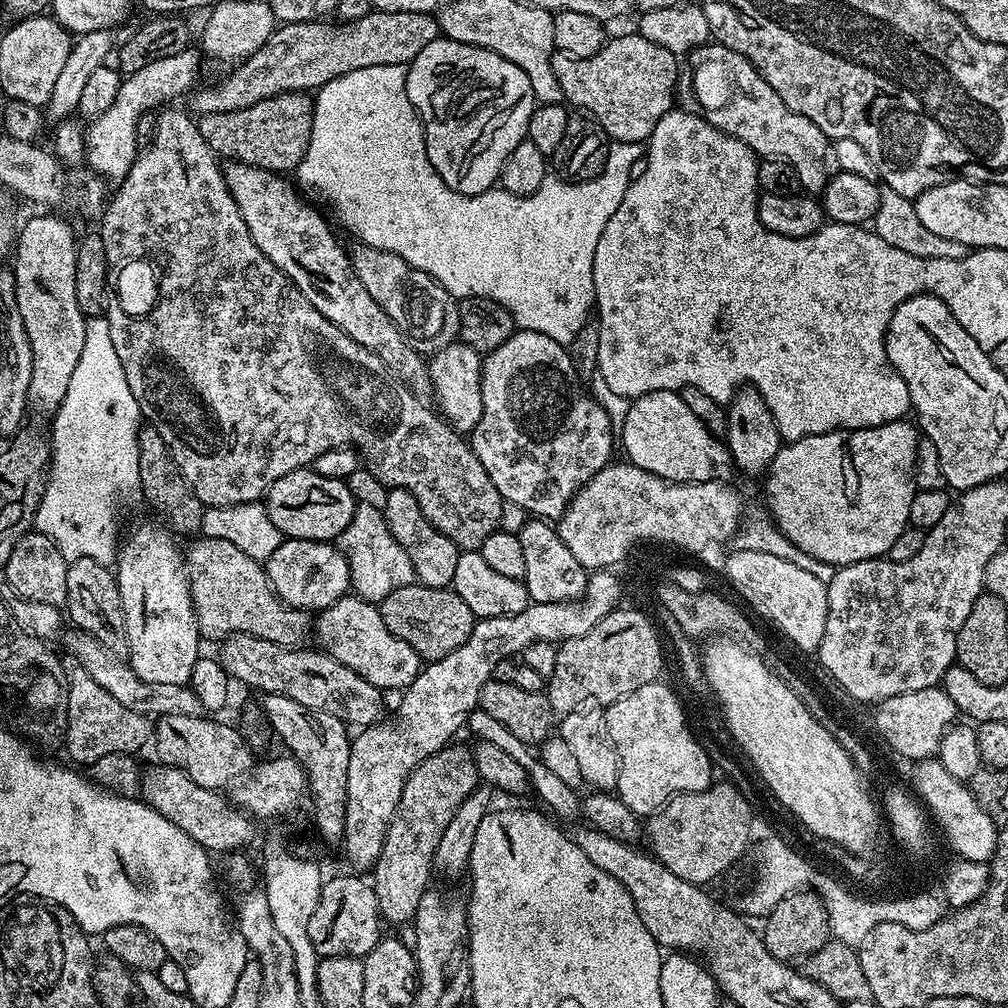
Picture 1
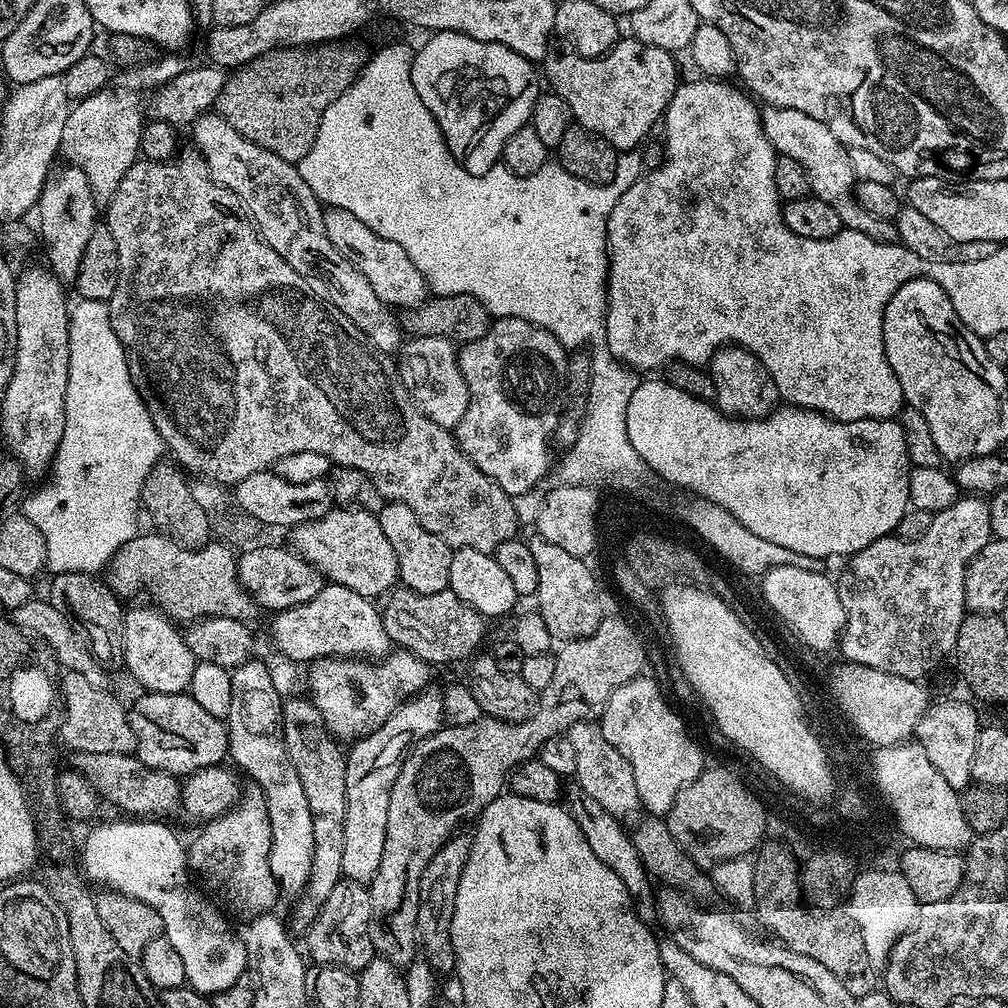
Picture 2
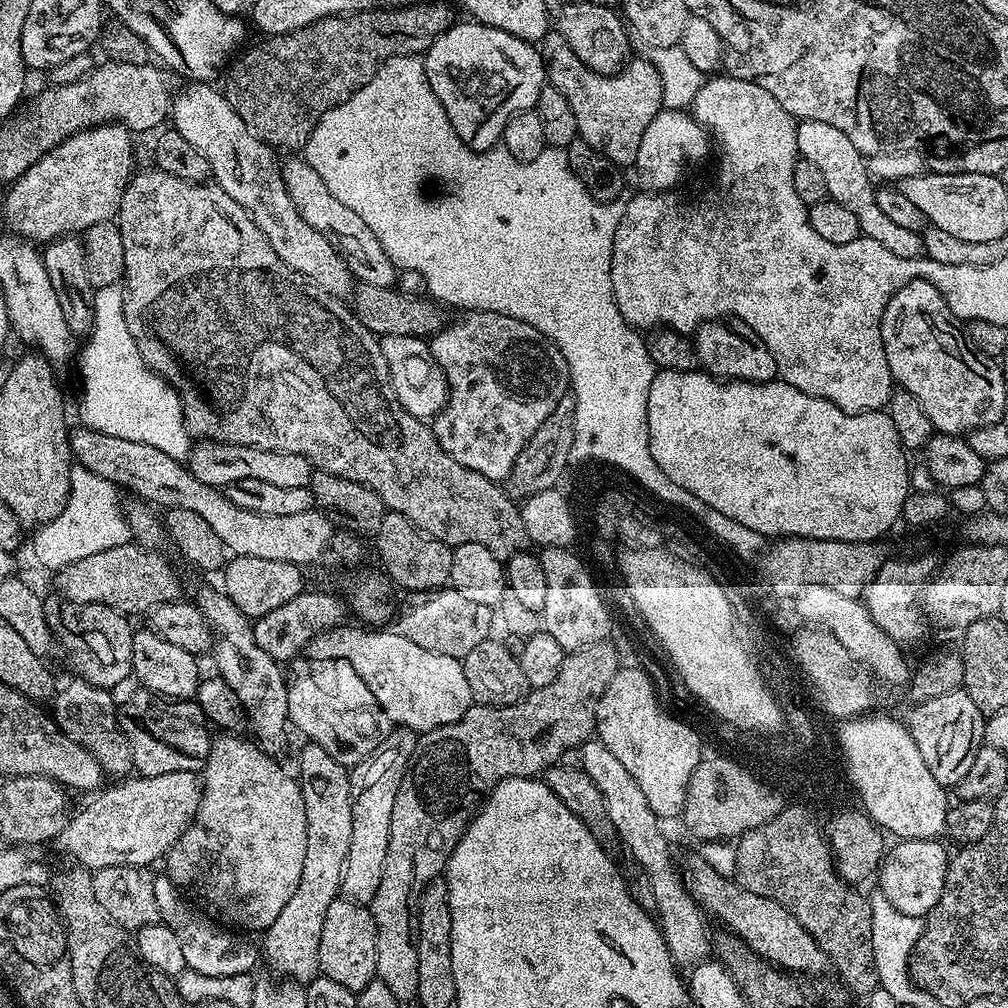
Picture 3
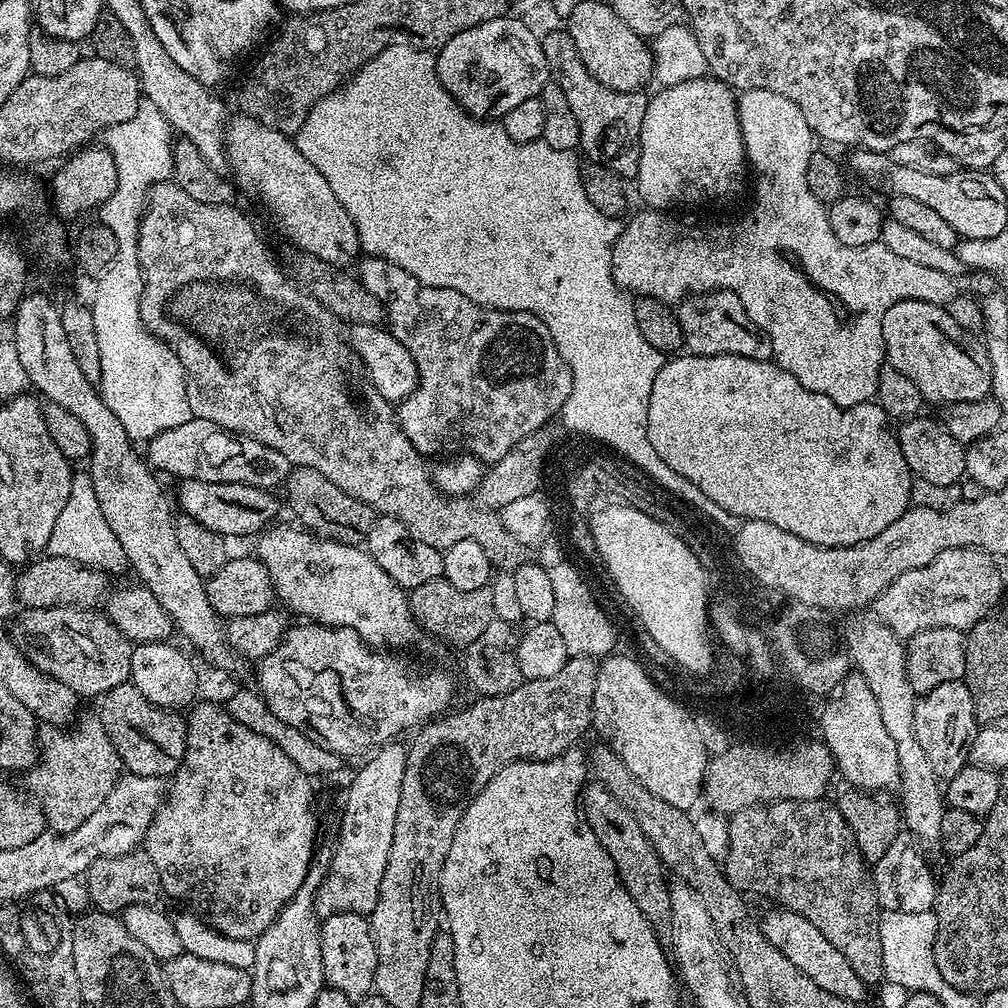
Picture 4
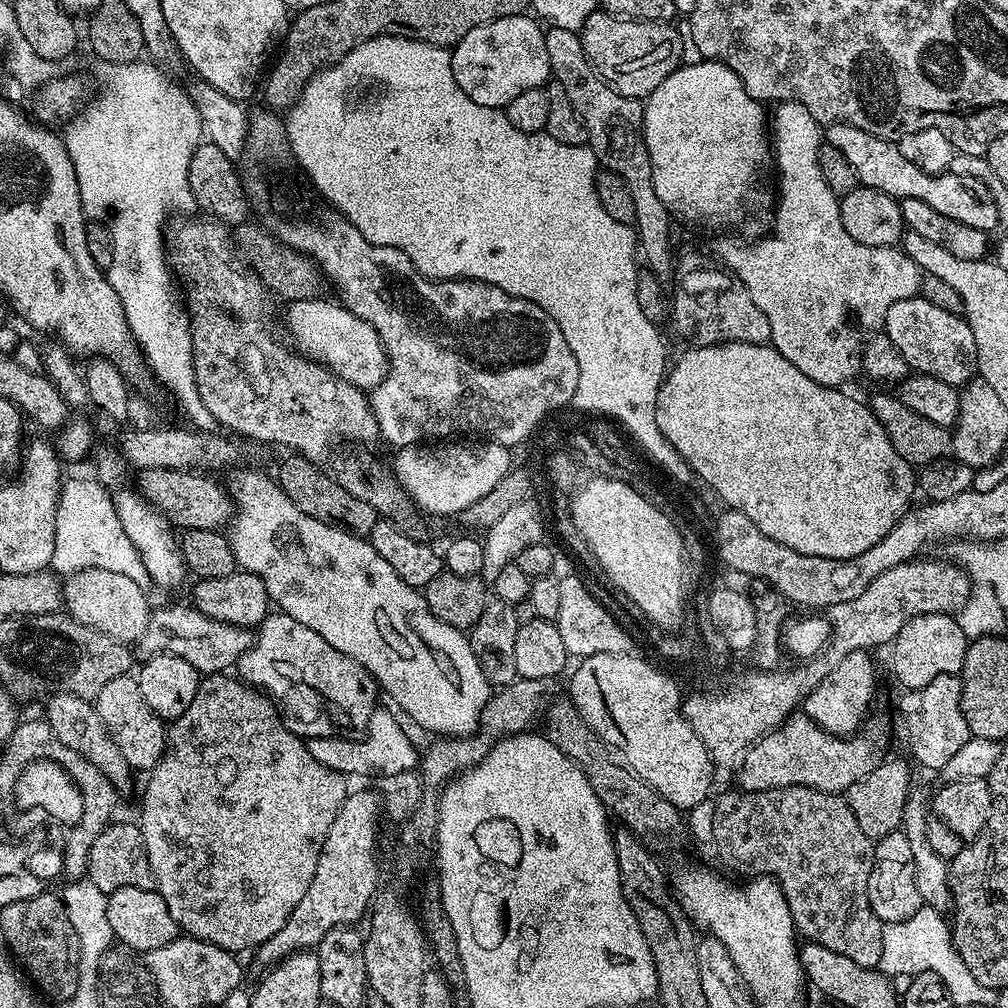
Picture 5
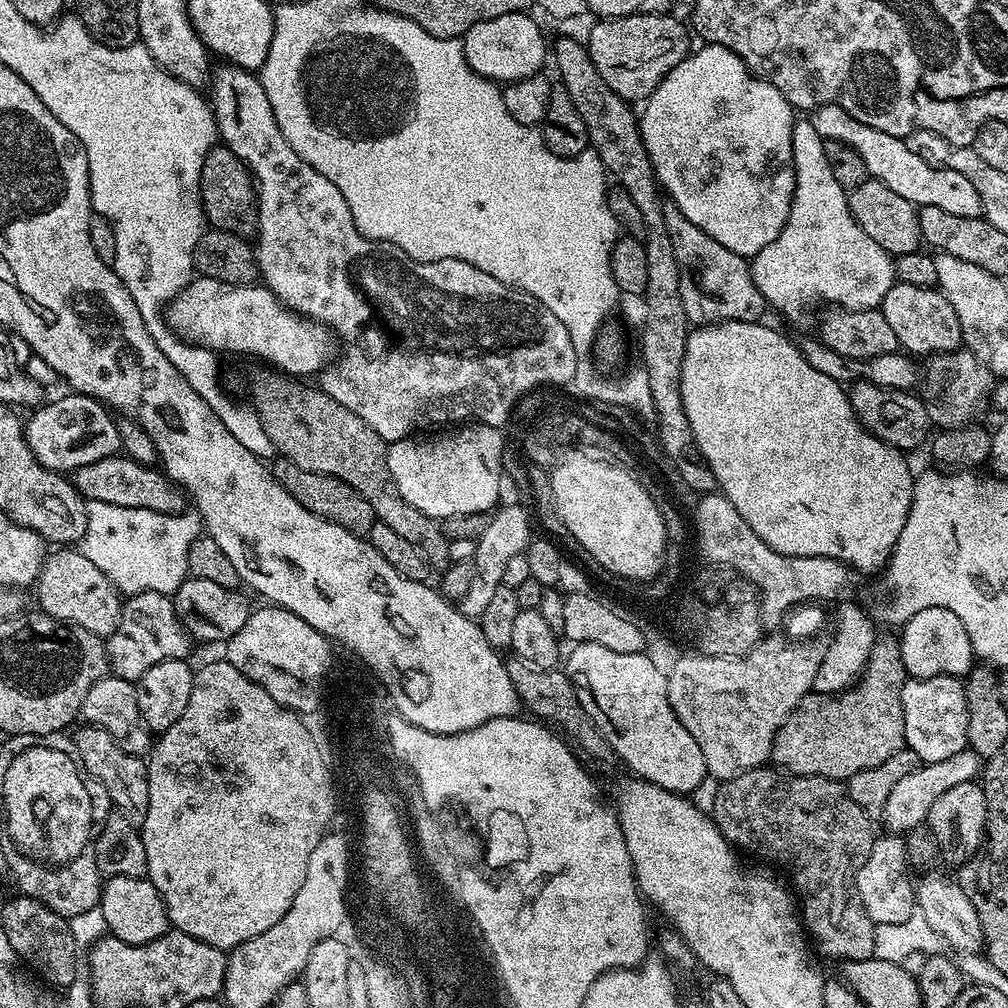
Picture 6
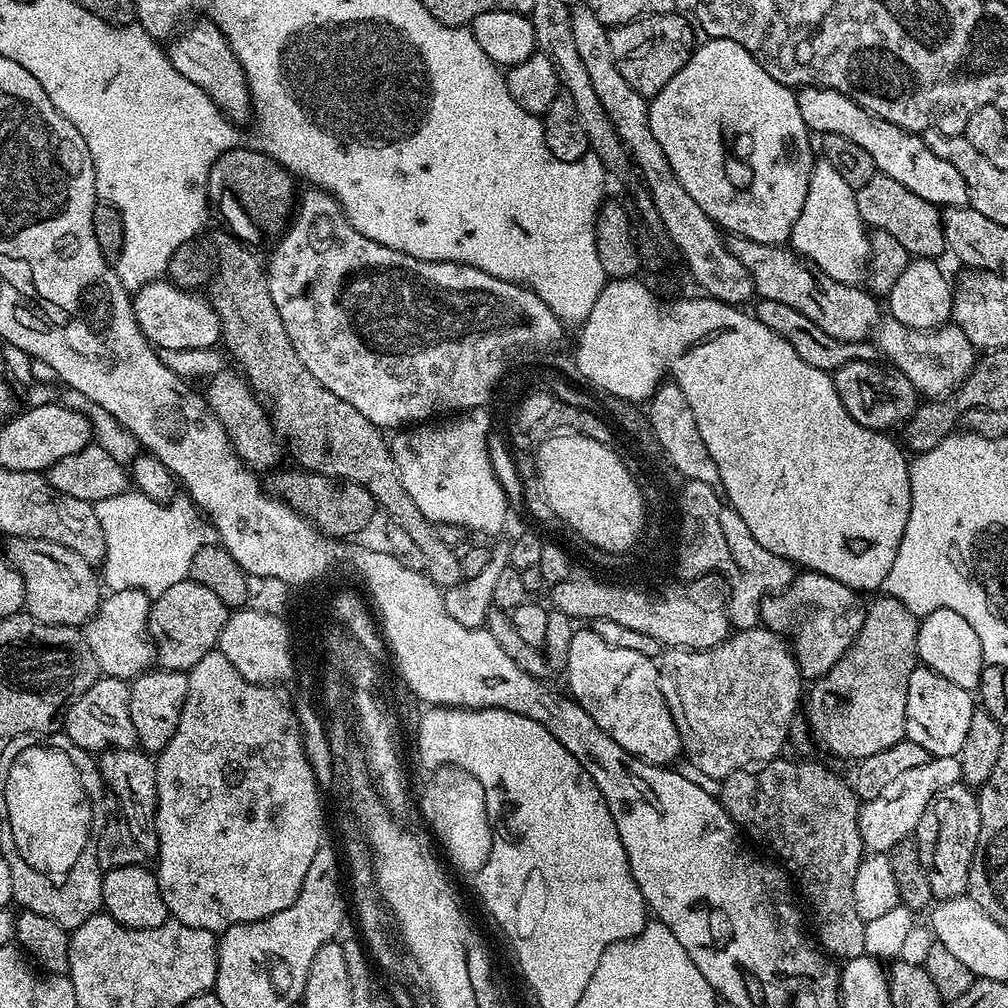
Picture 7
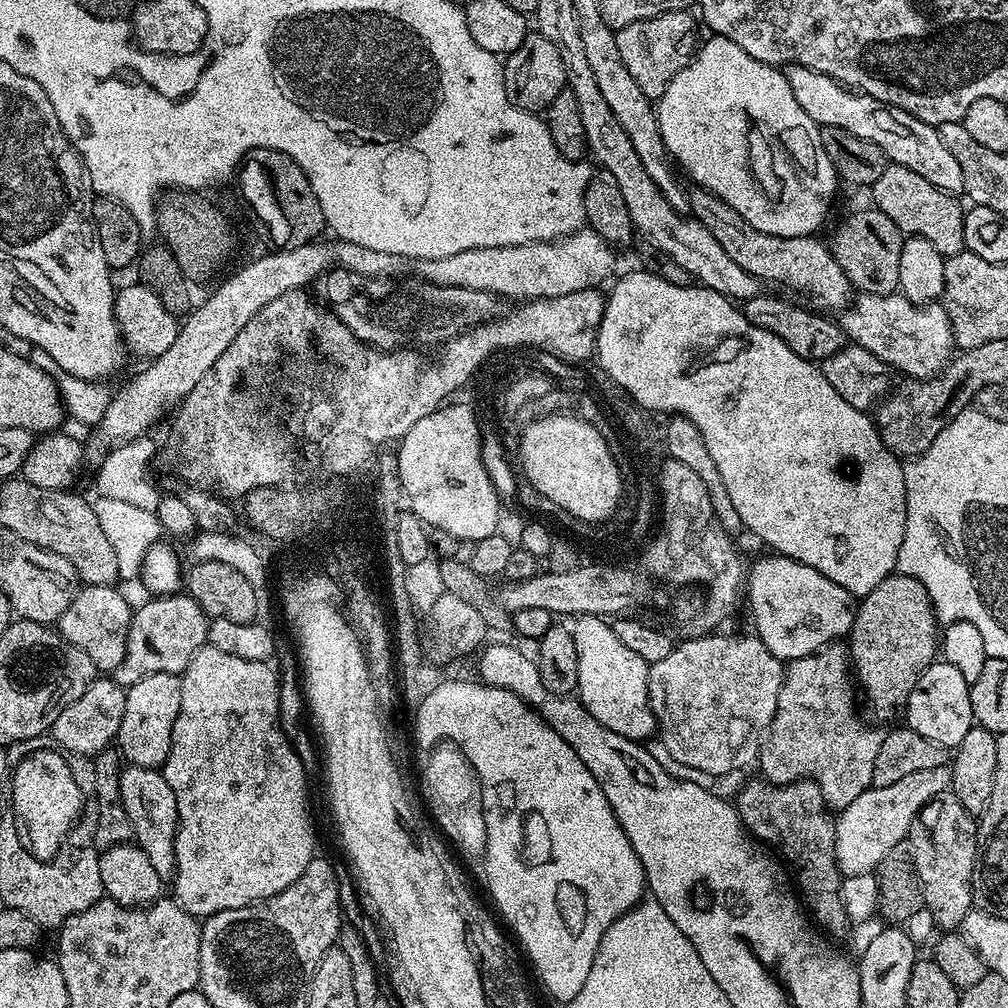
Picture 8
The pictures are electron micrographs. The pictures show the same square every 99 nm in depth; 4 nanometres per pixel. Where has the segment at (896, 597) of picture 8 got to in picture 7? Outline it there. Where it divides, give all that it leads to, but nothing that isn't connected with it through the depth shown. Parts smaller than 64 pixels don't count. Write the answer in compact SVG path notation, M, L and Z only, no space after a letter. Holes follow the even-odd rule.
M883 594L877 595L873 604L867 605L864 613L864 621L862 622L862 630L858 634L858 638L852 643L852 649L842 657L837 664L819 680L811 685L812 693L807 693L806 704L808 700L808 720L812 723L812 732L818 739L824 743L824 748L832 756L841 756L844 760L852 760L851 762L859 762L870 758L870 754L879 754L882 750L890 750L890 746L894 746L900 740L905 739L904 731L906 730L906 686L910 674L918 667L918 657L916 653L916 639L919 634L920 620L910 610L906 610L906 606L902 602L898 602L893 596Z

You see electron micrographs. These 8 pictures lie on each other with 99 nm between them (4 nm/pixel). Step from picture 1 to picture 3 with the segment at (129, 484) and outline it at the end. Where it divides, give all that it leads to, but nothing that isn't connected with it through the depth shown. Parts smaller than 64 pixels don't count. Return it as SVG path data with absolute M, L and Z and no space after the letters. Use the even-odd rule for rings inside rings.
M111 284L95 289L90 303L92 329L83 341L84 349L81 352L79 349L78 352L79 423L85 428L93 428L95 432L110 434L114 438L163 442L172 456L187 457L190 451L190 433L184 425L180 394L159 372L153 372L146 366L134 338L130 338L124 317L123 287ZM76 466L70 474L70 490L66 506L53 520L39 525L36 537L32 540L32 552L44 568L59 570L72 564L78 558L110 550L110 546L122 546L129 543L130 525L123 515L112 512L119 506L116 497L117 485L90 470Z

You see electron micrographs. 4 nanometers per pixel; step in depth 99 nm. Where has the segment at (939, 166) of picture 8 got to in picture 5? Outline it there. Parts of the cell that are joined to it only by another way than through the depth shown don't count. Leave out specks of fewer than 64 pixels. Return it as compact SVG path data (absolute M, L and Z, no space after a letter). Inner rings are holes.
M838 123L827 125L826 142L841 152L842 158L846 158L850 166L854 166L854 174L863 187L882 190L900 200L922 198L926 206L934 206L934 210L938 210L938 214L946 214L946 218L954 218L965 226L974 226L974 230L989 234L997 231L1000 222L998 206L981 180L951 174L926 174L918 170L914 162L906 162L906 158L902 158L899 143L883 140L881 136L875 136L866 130L858 130L858 126Z

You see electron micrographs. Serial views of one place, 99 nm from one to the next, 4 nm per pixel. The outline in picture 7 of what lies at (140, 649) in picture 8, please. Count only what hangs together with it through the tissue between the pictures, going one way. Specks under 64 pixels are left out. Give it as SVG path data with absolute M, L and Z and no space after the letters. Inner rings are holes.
M191 578L174 582L170 590L151 601L148 609L148 634L154 645L155 663L171 672L187 672L219 645L222 626L226 626L229 615L228 605L206 586Z

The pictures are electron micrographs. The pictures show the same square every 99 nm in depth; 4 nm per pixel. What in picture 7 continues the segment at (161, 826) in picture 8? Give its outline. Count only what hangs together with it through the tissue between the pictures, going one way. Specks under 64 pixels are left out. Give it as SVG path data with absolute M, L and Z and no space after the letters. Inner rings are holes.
M109 748L98 756L101 781L116 795L120 803L119 815L126 818L126 826L130 826L130 834L134 834L134 842L144 852L145 857L155 857L158 850L156 837L156 761L149 753L136 748Z

